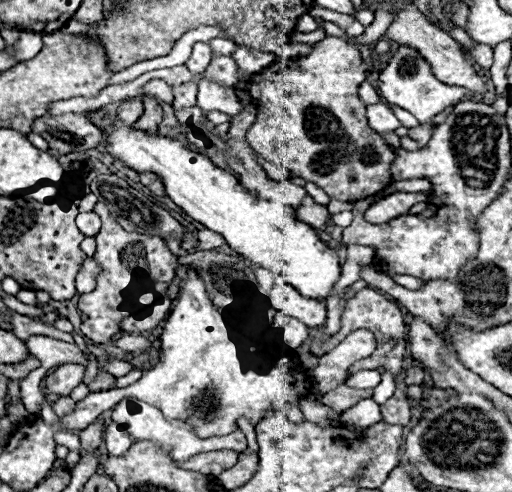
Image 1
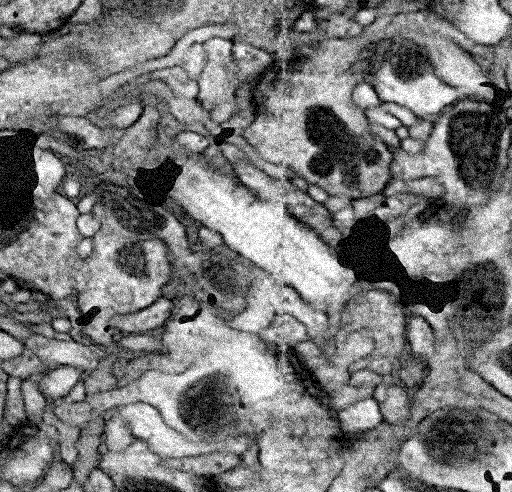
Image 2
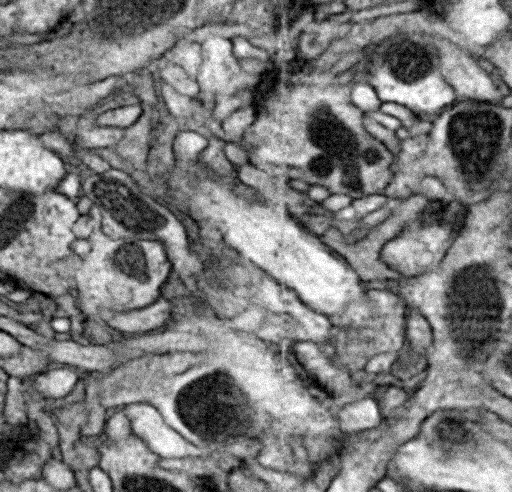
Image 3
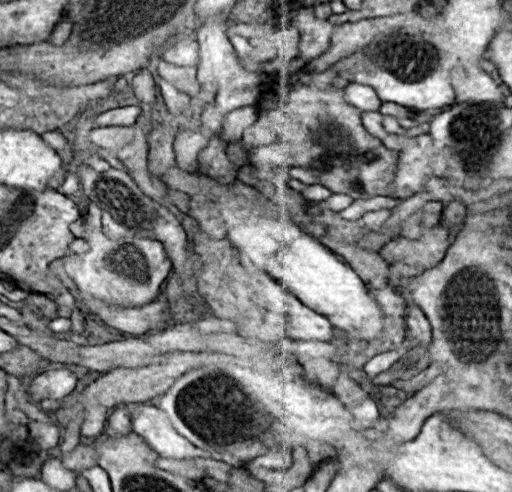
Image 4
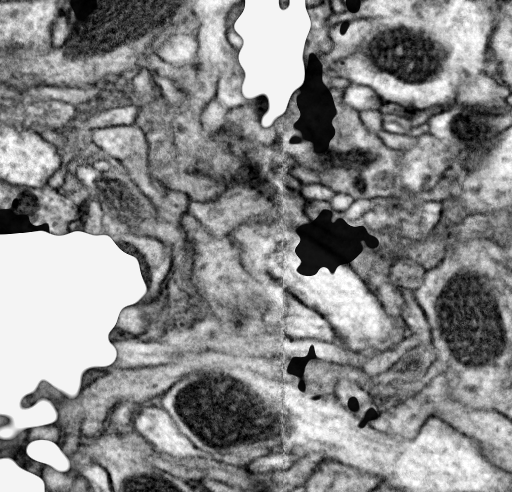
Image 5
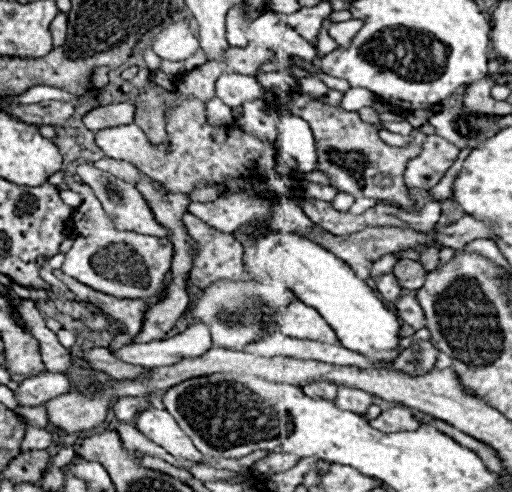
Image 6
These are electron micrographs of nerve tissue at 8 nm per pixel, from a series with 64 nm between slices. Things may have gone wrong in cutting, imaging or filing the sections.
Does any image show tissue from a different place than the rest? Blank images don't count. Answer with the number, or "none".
none

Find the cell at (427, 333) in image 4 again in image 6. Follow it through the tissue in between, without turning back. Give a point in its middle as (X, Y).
(408, 307)

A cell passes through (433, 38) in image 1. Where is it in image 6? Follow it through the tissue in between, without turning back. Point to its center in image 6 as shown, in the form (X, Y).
(477, 98)

